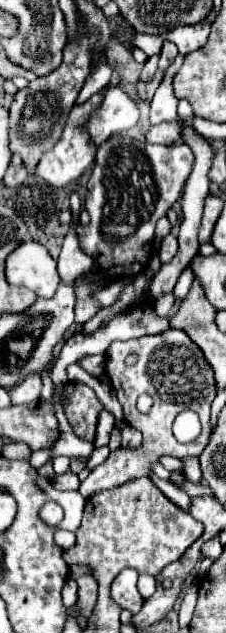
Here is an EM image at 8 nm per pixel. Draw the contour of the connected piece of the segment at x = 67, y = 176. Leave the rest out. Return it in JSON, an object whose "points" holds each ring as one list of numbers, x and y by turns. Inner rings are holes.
{"points":[[101,93,93,95,87,103,83,105,75,105,67,117,67,123,65,123,65,129,61,133,61,137,57,139,57,145,53,145,53,149,45,151,35,167,35,175,39,175,41,179,45,179,49,185,55,185,55,187,65,187,73,181,77,181,85,171,87,167,95,161,95,153,97,153,97,147,95,143,91,141,91,137,81,129,81,123,85,123,89,119,89,115,99,107,101,103]]}

